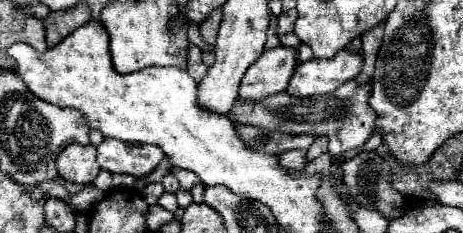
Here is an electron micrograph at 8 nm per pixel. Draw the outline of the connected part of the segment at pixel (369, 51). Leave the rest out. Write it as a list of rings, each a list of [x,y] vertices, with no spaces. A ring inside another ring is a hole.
[[[384,22],[376,24],[374,28],[370,28],[368,32],[362,34],[362,54],[364,54],[364,66],[362,72],[356,76],[358,82],[366,82],[372,78],[374,72],[374,62],[376,62],[376,54],[382,42],[382,32],[384,32]]]

